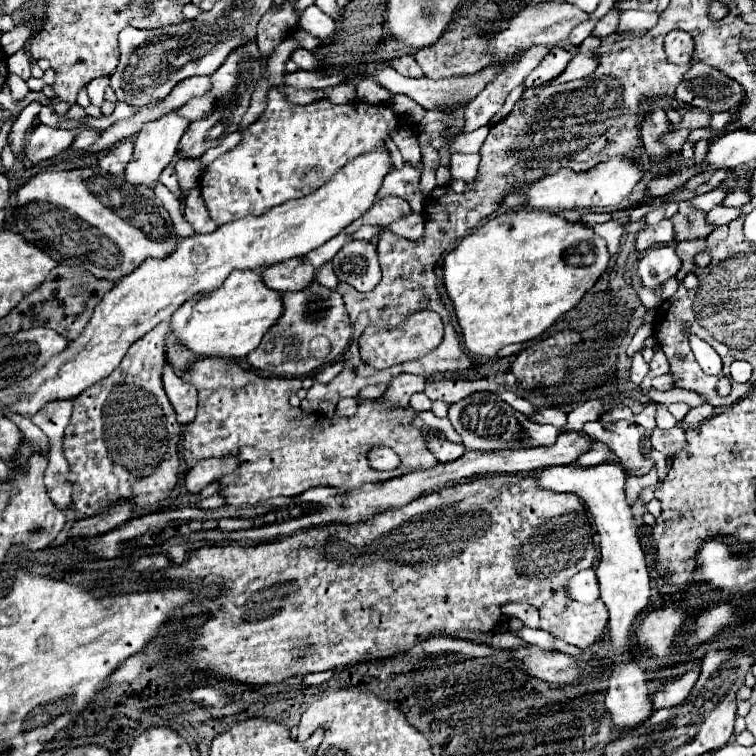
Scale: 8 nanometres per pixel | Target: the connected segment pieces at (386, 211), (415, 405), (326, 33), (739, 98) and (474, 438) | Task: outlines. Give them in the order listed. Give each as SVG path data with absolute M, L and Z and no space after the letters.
M389 196L389 198L383 198L377 204L373 204L371 210L365 216L361 216L361 220L363 220L363 224L389 226L391 222L395 222L399 218L405 218L409 214L411 214L411 208L405 200Z
M417 392L411 396L411 408L421 412L421 410L431 410L431 400L423 394L423 392Z
M315 4L303 10L303 14L299 18L299 26L319 40L331 38L335 32L335 20L331 16L323 14Z
M695 62L675 90L677 100L707 112L733 112L745 102L745 90L719 70Z
M475 392L449 406L449 420L463 438L467 450L505 450L505 448L537 448L553 446L559 430L549 424L537 424L525 414L513 410L495 392Z

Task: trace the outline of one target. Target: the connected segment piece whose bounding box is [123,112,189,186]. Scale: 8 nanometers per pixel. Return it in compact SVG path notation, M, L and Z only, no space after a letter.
M173 112L155 120L155 122L149 122L141 128L141 132L137 134L135 138L135 148L133 148L133 158L131 162L127 164L125 168L125 174L123 174L123 180L131 186L153 186L157 180L159 180L159 174L163 172L163 168L171 162L173 154L177 152L177 146L179 146L179 140L187 128L189 120L183 120L179 116L175 116Z

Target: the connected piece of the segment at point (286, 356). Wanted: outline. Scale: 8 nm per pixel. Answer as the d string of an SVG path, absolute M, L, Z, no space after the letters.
M311 282L303 290L279 292L279 296L283 302L283 314L265 332L259 348L247 356L249 364L257 370L267 370L271 374L291 378L301 378L303 374L319 370L323 364L333 364L351 340L351 322L339 292L329 290L319 282Z

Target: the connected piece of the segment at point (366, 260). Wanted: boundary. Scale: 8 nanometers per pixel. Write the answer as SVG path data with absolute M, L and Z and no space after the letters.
M351 240L331 260L333 270L341 282L351 284L359 292L369 292L381 280L377 250L373 242Z

